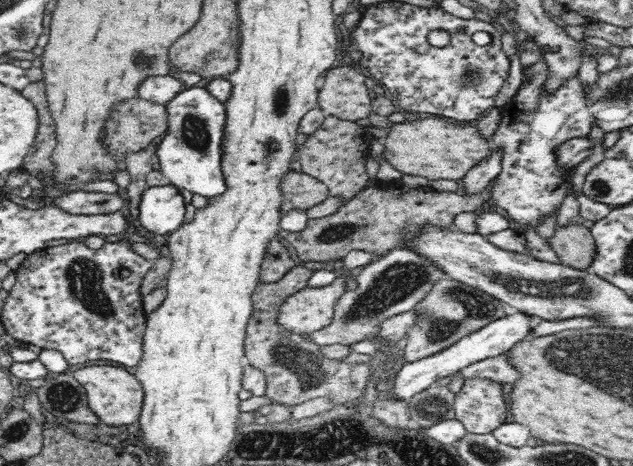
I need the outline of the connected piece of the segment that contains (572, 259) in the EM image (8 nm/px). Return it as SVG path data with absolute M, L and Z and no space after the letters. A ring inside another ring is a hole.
M587 223L557 225L546 241L563 266L585 270L594 257L594 242Z

